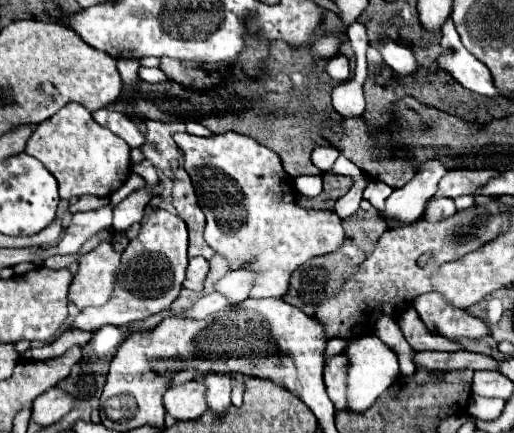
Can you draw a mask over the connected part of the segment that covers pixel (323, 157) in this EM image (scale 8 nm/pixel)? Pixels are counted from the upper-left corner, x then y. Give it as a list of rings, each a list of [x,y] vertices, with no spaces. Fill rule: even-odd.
[[[317,146],[313,150],[313,154],[311,154],[311,160],[321,172],[327,172],[331,169],[338,156],[339,152],[332,146]]]

